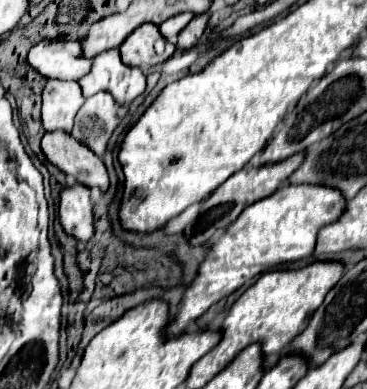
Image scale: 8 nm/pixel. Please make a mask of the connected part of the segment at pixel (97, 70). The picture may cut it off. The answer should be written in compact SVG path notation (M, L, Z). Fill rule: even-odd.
M109 49L95 55L91 71L79 85L85 97L109 91L117 103L131 103L145 91L145 75L139 67L125 65L117 49Z

